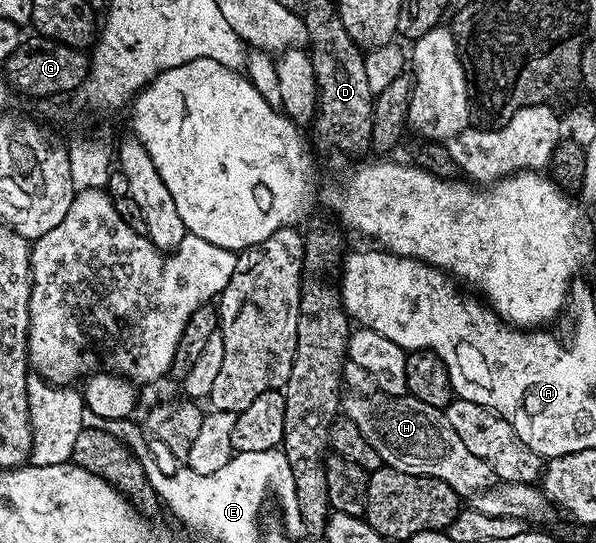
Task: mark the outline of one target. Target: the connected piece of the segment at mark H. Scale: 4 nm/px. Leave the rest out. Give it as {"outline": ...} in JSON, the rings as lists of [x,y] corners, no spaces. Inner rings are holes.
{"outline":[[[350,393],[347,396],[347,399],[346,396],[344,399],[345,418],[350,419],[356,425],[356,429],[360,429],[360,433],[372,445],[372,449],[376,449],[380,453],[385,466],[400,469],[400,473],[436,477],[440,481],[452,485],[452,489],[459,497],[466,497],[466,495],[470,497],[475,493],[491,490],[495,478],[488,461],[480,461],[480,457],[476,457],[476,453],[470,452],[468,445],[464,445],[464,441],[460,441],[456,429],[452,429],[452,425],[448,425],[443,408],[424,405],[424,401],[414,398],[409,393],[405,395],[383,395],[381,393],[355,395]]]}

